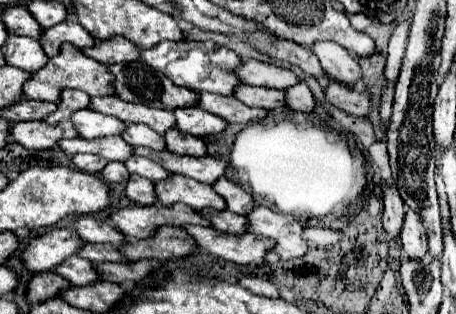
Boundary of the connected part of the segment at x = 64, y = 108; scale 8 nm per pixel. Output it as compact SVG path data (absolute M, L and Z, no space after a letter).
M63 90L61 92L61 100L57 104L57 110L53 114L49 114L45 118L47 124L57 124L61 120L67 120L75 110L81 110L81 108L87 108L89 106L89 96L81 90Z

